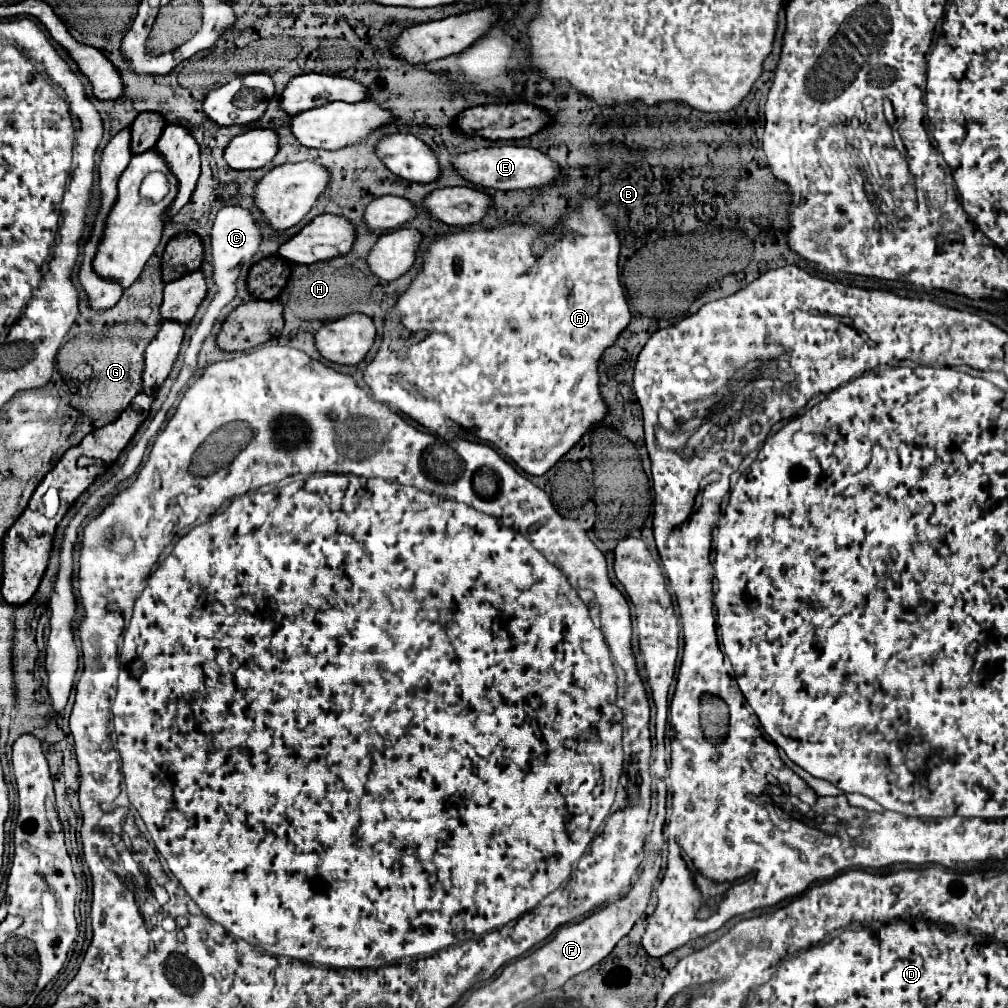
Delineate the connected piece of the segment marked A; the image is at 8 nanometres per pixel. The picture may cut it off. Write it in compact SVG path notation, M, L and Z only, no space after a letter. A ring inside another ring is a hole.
M584 201L578 211L574 211L568 221L560 223L556 229L536 231L534 227L504 225L498 229L474 229L456 231L430 245L426 261L418 277L400 295L394 307L394 331L384 331L384 341L378 355L364 369L364 379L372 389L376 401L388 403L390 407L406 413L420 425L432 429L440 437L448 437L448 421L462 427L478 427L480 439L488 445L496 445L506 457L510 457L528 475L544 475L570 447L574 447L580 437L606 415L606 405L598 391L598 361L606 347L610 347L618 333L630 321L630 309L622 285L618 281L618 251L620 243L616 237L616 227L612 219L598 209L596 201Z

